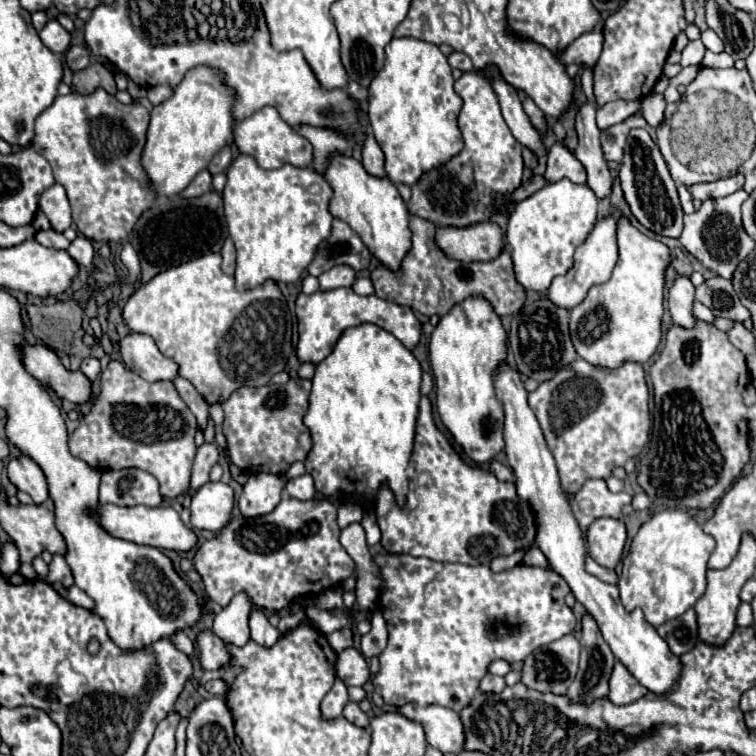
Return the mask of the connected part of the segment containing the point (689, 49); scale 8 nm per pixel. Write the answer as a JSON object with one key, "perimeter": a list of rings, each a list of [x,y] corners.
{"perimeter":[[[693,40],[685,46],[683,50],[683,58],[681,58],[681,66],[691,66],[691,64],[701,64],[701,58],[705,54],[705,46],[701,40]]]}

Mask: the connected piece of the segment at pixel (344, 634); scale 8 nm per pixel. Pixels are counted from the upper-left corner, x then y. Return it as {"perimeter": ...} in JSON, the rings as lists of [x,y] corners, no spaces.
{"perimeter":[[[351,628],[335,630],[335,632],[327,634],[327,642],[331,644],[331,648],[333,648],[335,652],[341,652],[341,650],[353,646],[353,630],[351,630]]]}

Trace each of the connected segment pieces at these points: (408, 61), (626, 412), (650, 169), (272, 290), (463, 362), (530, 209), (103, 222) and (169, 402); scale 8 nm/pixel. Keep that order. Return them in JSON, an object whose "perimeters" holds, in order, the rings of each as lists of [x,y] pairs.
{"perimeters":[[[[393,38],[385,48],[385,64],[369,86],[369,120],[385,154],[387,178],[395,184],[413,186],[423,172],[443,166],[463,150],[457,114],[463,100],[453,90],[447,58],[435,44]]],[[[577,358],[573,364],[557,372],[553,380],[541,382],[539,388],[529,394],[529,406],[535,412],[541,424],[547,448],[551,450],[557,462],[561,486],[569,494],[575,494],[587,478],[611,476],[613,466],[623,466],[627,458],[637,456],[649,440],[649,428],[651,428],[649,394],[647,394],[645,372],[641,364],[625,362],[621,368],[609,370],[609,368],[597,368]]],[[[633,128],[627,138],[625,156],[619,170],[621,188],[625,194],[625,200],[633,212],[633,216],[651,232],[659,236],[679,238],[683,230],[683,210],[679,204],[675,182],[669,174],[669,168],[659,152],[659,146],[653,142],[647,130]]],[[[205,254],[181,266],[173,266],[157,274],[147,284],[141,284],[123,306],[123,320],[133,332],[149,334],[159,352],[179,366],[179,376],[187,378],[207,404],[221,404],[241,386],[265,386],[271,376],[283,372],[293,352],[291,346],[291,316],[287,302],[271,280],[245,292],[235,290],[235,280],[221,272],[221,256]]],[[[473,296],[453,306],[451,312],[441,318],[431,336],[429,358],[435,376],[437,412],[441,422],[471,462],[477,466],[487,464],[505,448],[503,412],[493,392],[491,372],[507,358],[507,350],[505,330],[491,304]]],[[[559,180],[537,190],[533,196],[519,202],[505,232],[505,242],[511,248],[515,280],[529,292],[547,292],[553,278],[567,274],[573,268],[573,254],[597,220],[597,196],[585,184]]],[[[97,90],[91,96],[71,92],[57,96],[55,102],[37,118],[33,150],[39,152],[53,168],[55,180],[65,188],[69,204],[73,208],[73,222],[89,240],[123,240],[133,230],[133,224],[155,202],[155,194],[147,184],[145,170],[141,168],[141,148],[145,144],[145,132],[149,124],[149,112],[141,104],[121,104],[105,90]]],[[[113,360],[105,368],[105,374],[101,374],[99,394],[91,400],[91,410],[83,414],[83,422],[69,436],[69,452],[75,458],[95,470],[145,470],[159,480],[165,498],[177,498],[187,492],[189,472],[197,452],[193,442],[197,422],[173,382],[151,384],[127,370],[123,362]]]]}

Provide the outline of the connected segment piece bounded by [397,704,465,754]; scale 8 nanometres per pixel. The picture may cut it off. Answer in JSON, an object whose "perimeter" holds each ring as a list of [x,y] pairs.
{"perimeter":[[[405,704],[397,708],[399,714],[423,726],[427,744],[445,752],[461,752],[461,744],[465,740],[461,732],[461,718],[455,710],[449,710],[439,704],[419,706],[419,704]]]}

